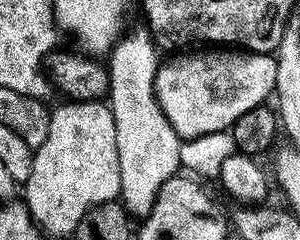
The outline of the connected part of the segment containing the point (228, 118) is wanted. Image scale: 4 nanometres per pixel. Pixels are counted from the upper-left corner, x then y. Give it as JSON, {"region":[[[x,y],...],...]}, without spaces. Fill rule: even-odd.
{"region":[[[245,50],[215,52],[215,56],[178,54],[167,68],[165,65],[158,70],[158,100],[179,136],[187,141],[233,129],[244,114],[265,105],[275,95],[278,61],[273,55]]]}

